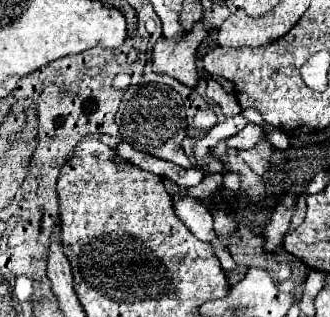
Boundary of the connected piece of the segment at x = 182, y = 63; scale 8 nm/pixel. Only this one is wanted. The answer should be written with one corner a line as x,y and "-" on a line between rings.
195,23
193,31
187,33
181,41
159,39
153,47
153,71
159,75
169,75
187,87
199,83
197,73
197,47
207,37
203,23

